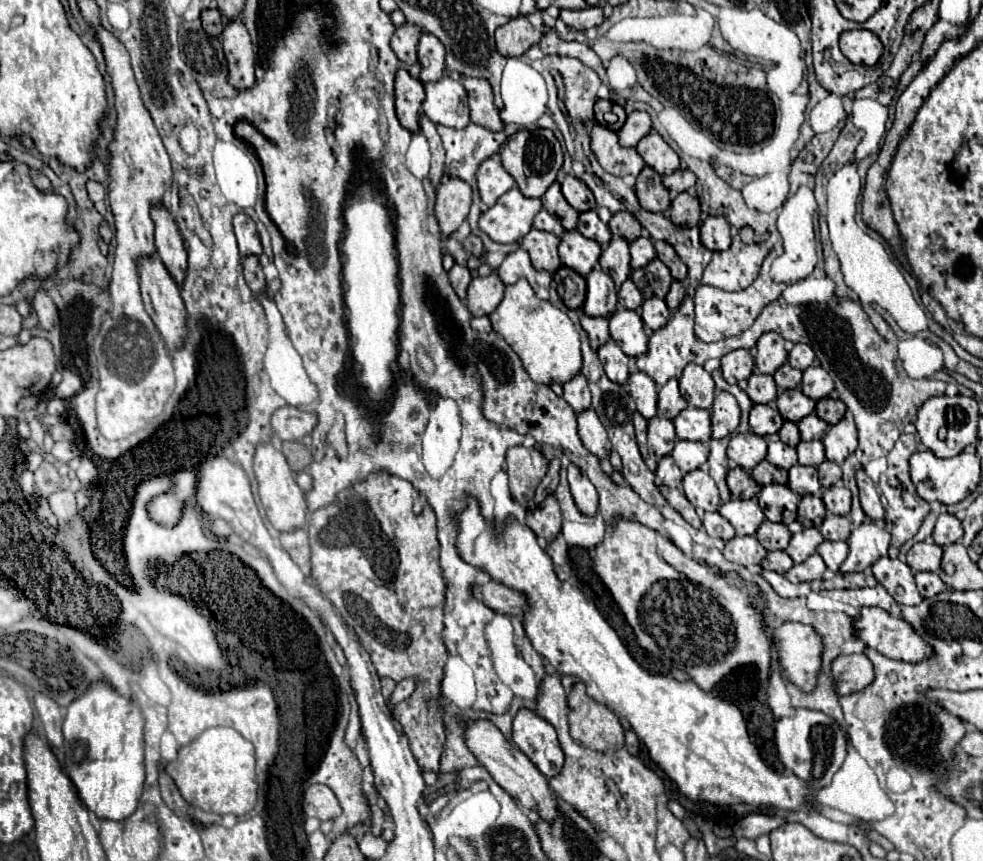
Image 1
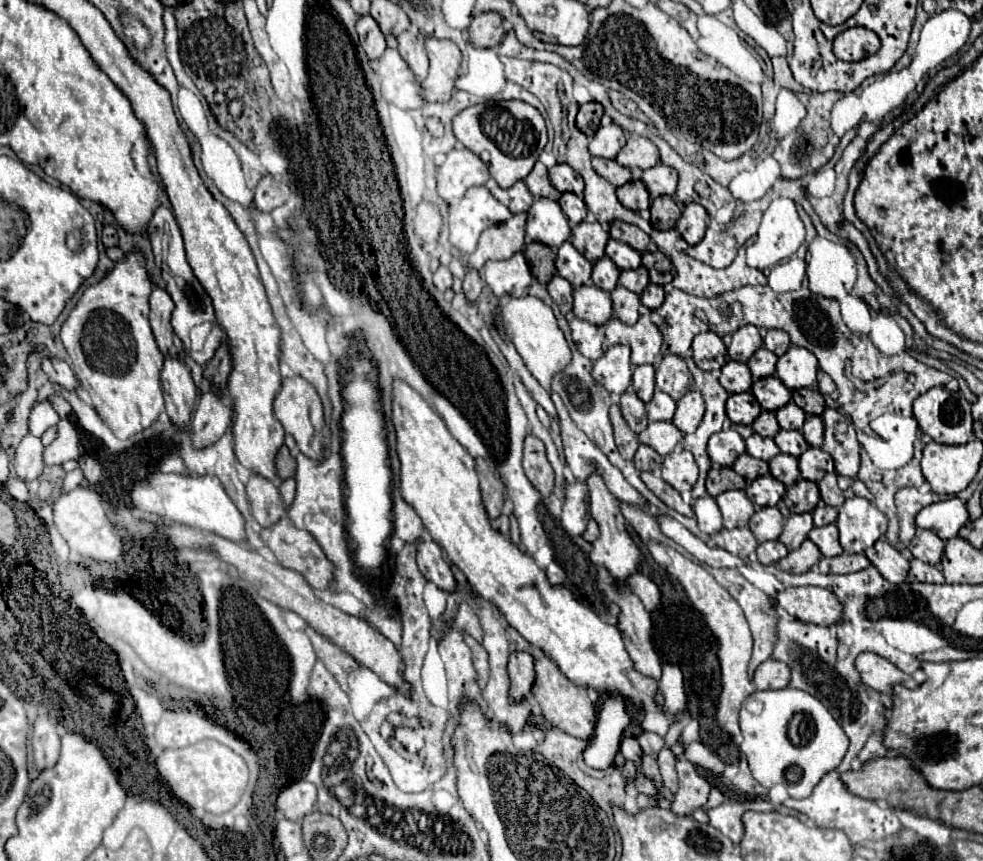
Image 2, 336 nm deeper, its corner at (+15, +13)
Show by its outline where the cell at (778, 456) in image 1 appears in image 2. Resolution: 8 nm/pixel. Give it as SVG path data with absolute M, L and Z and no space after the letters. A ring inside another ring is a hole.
M753 433L749 439L747 439L747 453L757 457L757 459L763 459L763 461L769 461L773 459L775 455L779 455L779 447L777 443L771 439L771 437L761 437L757 433Z

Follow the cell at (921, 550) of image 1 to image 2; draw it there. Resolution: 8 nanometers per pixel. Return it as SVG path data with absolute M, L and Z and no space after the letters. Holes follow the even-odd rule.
M917 531L917 535L913 537L913 541L909 543L909 551L915 559L921 559L925 563L937 565L941 561L943 555L943 541L933 533L933 531Z

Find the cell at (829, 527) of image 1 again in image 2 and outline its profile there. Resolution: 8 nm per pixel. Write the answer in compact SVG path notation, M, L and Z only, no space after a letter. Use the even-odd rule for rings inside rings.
M823 501L815 507L815 511L813 511L813 519L815 519L815 525L817 527L823 527L823 525L829 525L829 523L833 523L835 519L837 519L837 509L835 507L829 507L829 505L825 505Z

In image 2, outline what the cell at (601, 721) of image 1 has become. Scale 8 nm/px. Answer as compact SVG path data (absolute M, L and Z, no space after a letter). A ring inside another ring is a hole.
M543 657L543 659L535 661L535 671L537 671L537 679L533 683L533 695L535 695L535 699L541 705L543 717L547 721L551 721L551 725L567 731L569 735L573 735L577 739L583 739L583 741L589 741L593 737L593 731L595 731L597 715L595 715L593 703L589 701L587 689L573 685L561 673L561 669L557 667L557 663L553 659L549 659L549 657Z

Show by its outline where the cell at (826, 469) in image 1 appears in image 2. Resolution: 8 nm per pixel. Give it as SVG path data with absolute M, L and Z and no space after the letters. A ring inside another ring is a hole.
M809 447L801 457L799 457L799 471L801 477L807 481L821 481L825 473L834 471L834 461L831 455L827 455L821 449Z

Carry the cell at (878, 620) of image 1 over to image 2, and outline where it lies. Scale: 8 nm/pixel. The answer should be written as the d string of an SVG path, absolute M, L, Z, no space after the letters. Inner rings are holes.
M789 587L775 597L775 603L801 621L821 627L837 625L843 619L843 605L823 587Z

